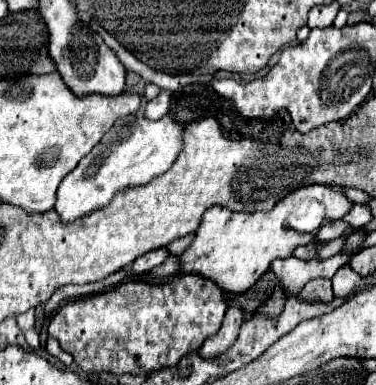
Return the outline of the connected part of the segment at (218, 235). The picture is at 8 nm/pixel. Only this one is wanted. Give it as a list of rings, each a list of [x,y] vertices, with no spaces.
[[[307,185],[285,199],[281,199],[271,211],[257,213],[235,213],[227,207],[211,207],[205,211],[201,225],[197,229],[195,241],[187,247],[181,257],[183,271],[201,273],[213,279],[227,293],[243,293],[247,291],[275,259],[287,259],[293,255],[293,249],[299,245],[307,245],[311,241],[311,233],[299,233],[289,227],[287,217],[305,199],[313,199],[325,205],[325,219],[343,219],[347,211],[351,211],[351,201],[343,191],[335,191],[327,185]]]

